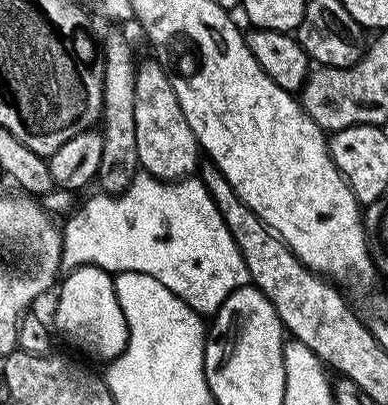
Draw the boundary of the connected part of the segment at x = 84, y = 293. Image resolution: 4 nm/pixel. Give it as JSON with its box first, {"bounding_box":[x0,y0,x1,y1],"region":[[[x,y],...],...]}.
{"bounding_box":[54,266,128,364],"region":[[[80,266],[67,282],[59,298],[54,329],[64,334],[79,350],[91,358],[100,358],[103,364],[123,354],[128,344],[128,322],[117,300],[114,277],[96,266]]]}

